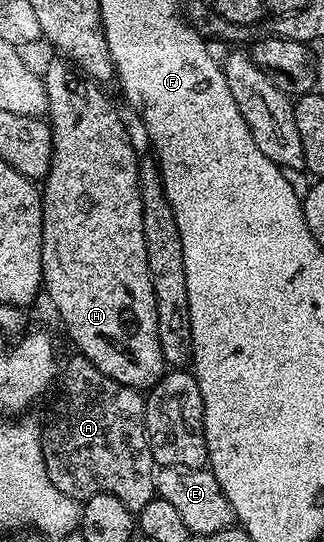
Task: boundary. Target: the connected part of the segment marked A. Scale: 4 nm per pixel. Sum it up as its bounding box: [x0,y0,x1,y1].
[40,355,158,515]

